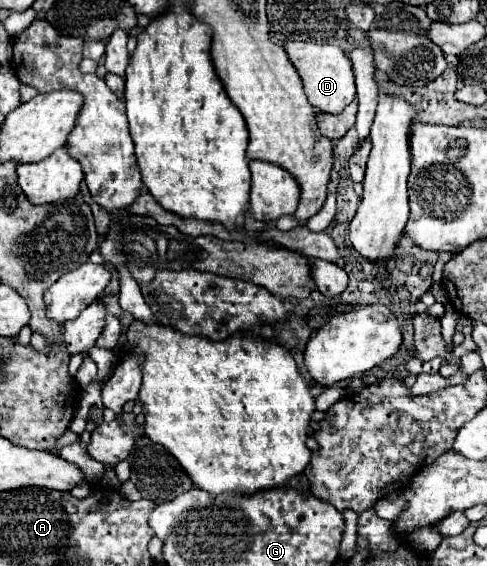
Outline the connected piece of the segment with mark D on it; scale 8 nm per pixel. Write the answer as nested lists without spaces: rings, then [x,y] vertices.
[[[288,41],[284,45],[290,61],[294,63],[298,75],[302,77],[308,101],[322,113],[340,113],[346,105],[356,99],[356,85],[354,85],[354,69],[352,61],[346,53],[328,43],[310,43],[310,41]]]

